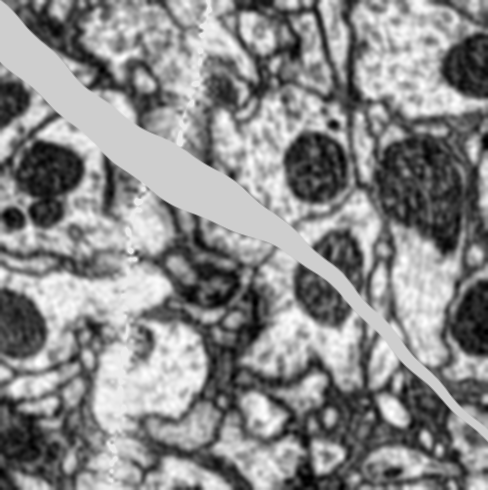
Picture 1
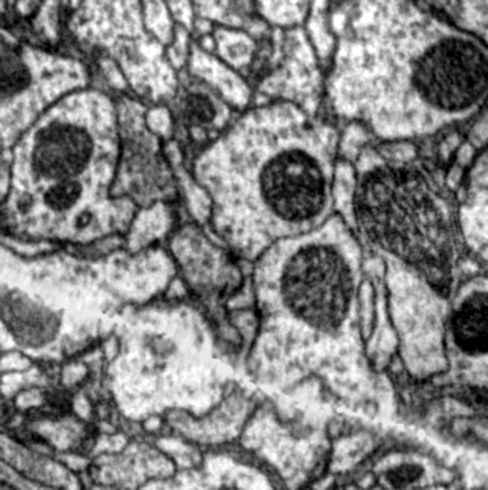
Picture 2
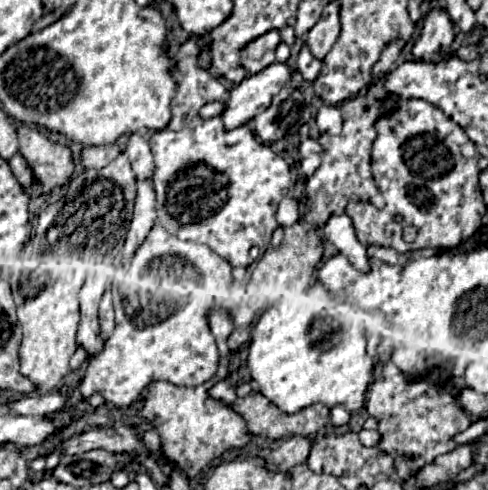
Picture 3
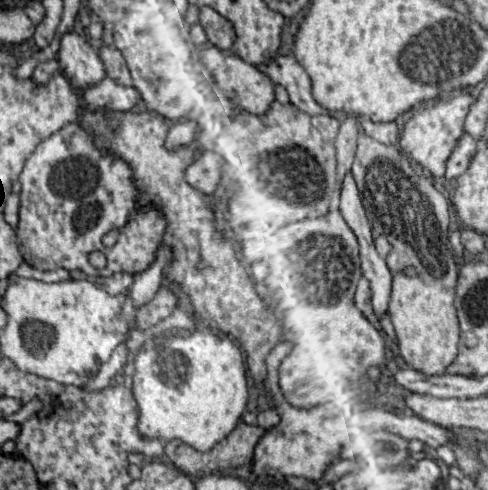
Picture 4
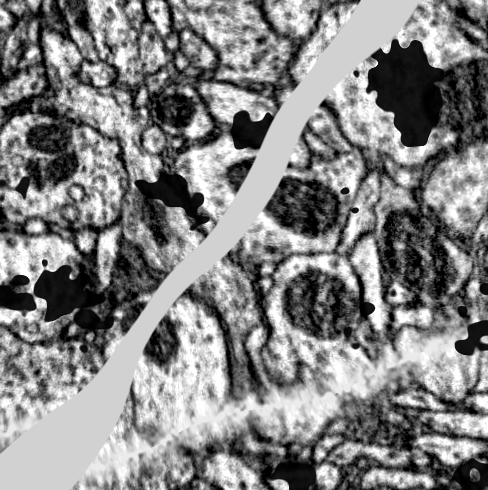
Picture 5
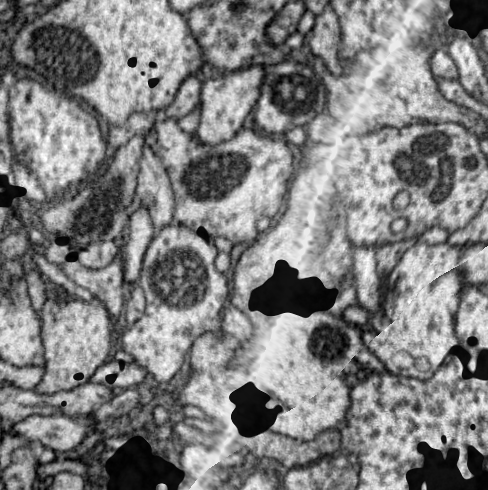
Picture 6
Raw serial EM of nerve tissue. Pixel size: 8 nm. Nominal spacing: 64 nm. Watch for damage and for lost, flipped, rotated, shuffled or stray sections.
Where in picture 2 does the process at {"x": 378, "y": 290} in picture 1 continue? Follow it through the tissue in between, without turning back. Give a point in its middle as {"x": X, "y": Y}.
{"x": 367, "y": 292}

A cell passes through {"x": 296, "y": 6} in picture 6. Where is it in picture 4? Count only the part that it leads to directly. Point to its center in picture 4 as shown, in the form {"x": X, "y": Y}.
{"x": 221, "y": 33}

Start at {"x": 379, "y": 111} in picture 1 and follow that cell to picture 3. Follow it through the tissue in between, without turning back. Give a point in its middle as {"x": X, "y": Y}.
{"x": 137, "y": 149}

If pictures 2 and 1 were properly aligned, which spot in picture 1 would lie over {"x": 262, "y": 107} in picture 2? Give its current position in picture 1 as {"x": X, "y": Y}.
{"x": 279, "y": 93}

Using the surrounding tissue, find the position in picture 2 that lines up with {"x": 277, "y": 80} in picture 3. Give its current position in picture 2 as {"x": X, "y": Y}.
{"x": 211, "y": 75}

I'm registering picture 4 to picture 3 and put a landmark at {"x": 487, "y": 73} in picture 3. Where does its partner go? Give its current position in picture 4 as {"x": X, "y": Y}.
{"x": 17, "y": 87}

